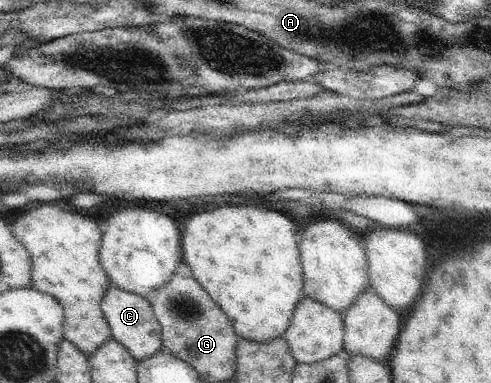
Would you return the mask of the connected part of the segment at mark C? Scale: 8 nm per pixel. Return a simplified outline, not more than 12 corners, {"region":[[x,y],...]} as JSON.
{"region":[[110,283],[111,338],[146,360],[163,350],[150,301]]}

